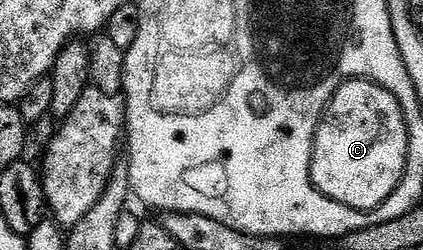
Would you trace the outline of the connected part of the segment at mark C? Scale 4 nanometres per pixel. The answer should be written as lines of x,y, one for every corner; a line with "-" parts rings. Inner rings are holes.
338,78
312,130
310,177
315,177
317,185
336,206
368,212
377,209
397,189
405,173
406,160
407,130
397,97
370,79
-
355,111
363,111
363,122
339,123
339,119
355,119

